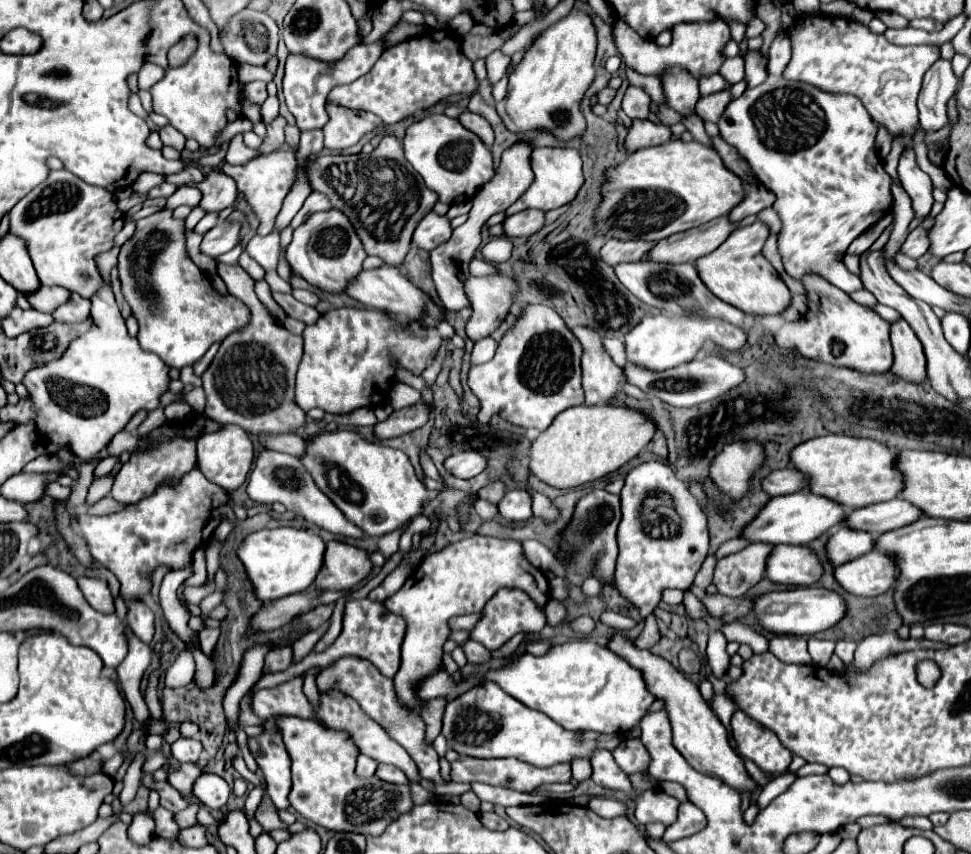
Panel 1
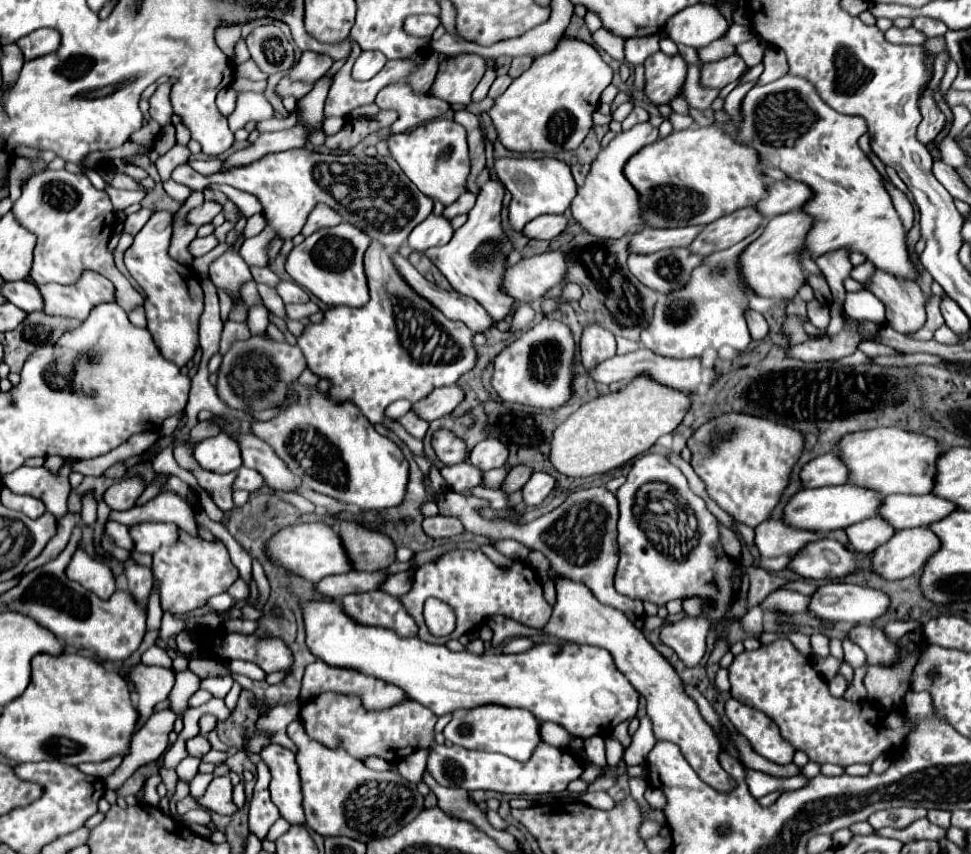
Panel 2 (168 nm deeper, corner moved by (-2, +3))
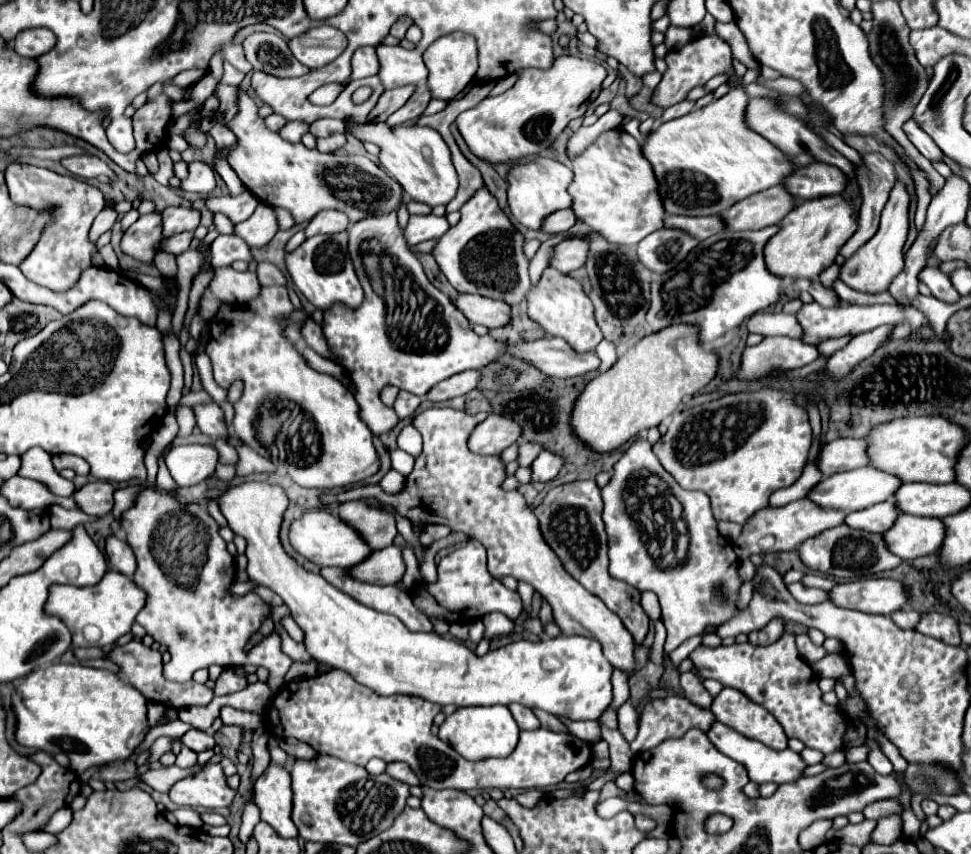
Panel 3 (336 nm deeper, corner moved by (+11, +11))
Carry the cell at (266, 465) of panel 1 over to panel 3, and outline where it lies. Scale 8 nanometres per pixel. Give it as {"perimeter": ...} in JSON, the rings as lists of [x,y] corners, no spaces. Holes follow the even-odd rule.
{"perimeter":[[[210,401],[206,405],[196,405],[196,407],[192,407],[192,411],[194,411],[196,423],[202,429],[202,433],[206,433],[210,437],[228,435],[228,429],[224,425],[222,409],[214,401]]]}

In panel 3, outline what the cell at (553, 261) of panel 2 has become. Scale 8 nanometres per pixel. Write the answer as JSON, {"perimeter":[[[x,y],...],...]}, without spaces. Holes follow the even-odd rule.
{"perimeter":[[[568,239],[554,249],[550,267],[560,269],[562,273],[572,273],[584,267],[584,261],[588,261],[588,243],[582,239]]]}

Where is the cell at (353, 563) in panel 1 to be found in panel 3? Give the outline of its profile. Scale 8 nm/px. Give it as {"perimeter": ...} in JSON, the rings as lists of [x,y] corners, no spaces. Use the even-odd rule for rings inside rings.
{"perimeter":[[[346,501],[338,507],[338,517],[360,529],[360,535],[372,545],[372,549],[384,549],[392,545],[396,537],[396,519],[386,509],[376,509],[364,501]]]}

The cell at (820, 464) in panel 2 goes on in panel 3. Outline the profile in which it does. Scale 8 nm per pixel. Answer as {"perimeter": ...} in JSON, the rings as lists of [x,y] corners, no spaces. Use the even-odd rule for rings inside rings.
{"perimeter":[[[836,439],[836,441],[830,441],[820,453],[818,467],[826,477],[830,477],[834,473],[864,467],[868,463],[870,459],[868,459],[866,439]]]}

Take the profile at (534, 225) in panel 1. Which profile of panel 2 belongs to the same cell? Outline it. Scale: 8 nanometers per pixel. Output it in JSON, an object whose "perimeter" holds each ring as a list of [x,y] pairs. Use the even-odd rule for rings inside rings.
{"perimeter":[[[541,215],[525,225],[523,235],[529,239],[553,239],[567,227],[563,215]]]}

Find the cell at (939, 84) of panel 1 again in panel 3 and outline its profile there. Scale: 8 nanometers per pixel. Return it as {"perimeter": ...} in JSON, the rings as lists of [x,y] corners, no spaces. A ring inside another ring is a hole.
{"perimeter":[[[910,119],[910,121],[904,125],[904,131],[906,131],[908,139],[916,145],[916,149],[918,149],[924,157],[928,157],[930,161],[944,161],[942,149],[932,141],[932,137],[930,137],[928,133],[924,133],[924,131],[914,123],[914,119]]]}

